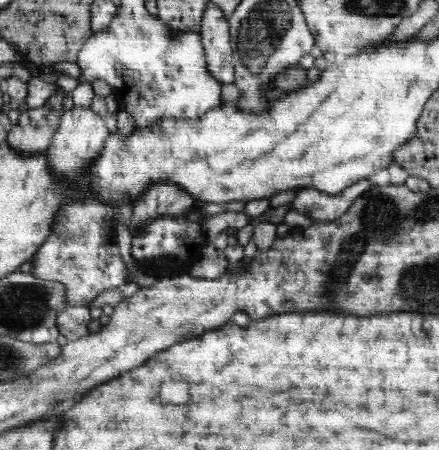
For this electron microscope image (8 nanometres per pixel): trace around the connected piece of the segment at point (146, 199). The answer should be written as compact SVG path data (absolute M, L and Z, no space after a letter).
M153 181L145 191L137 197L137 207L133 209L131 219L126 221L127 229L134 222L149 217L150 214L162 212L180 213L187 206L196 203L195 196L179 185L163 185L161 181Z

